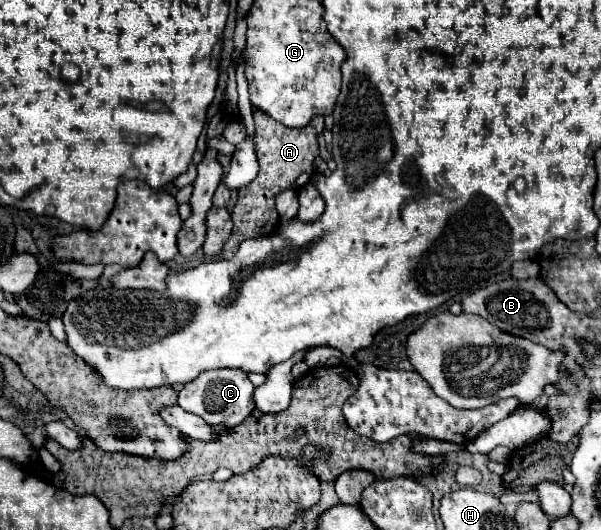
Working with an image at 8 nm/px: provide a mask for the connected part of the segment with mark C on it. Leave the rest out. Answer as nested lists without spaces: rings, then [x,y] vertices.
[[[216,369],[202,371],[194,381],[186,383],[178,395],[178,405],[184,411],[190,411],[202,417],[208,425],[218,425],[224,429],[232,429],[240,425],[254,409],[254,385],[248,379],[248,373],[242,369]]]

